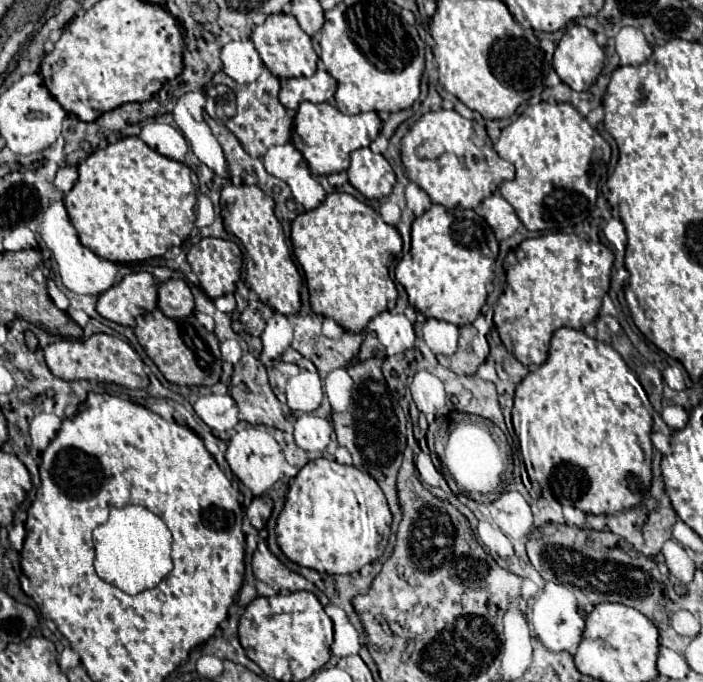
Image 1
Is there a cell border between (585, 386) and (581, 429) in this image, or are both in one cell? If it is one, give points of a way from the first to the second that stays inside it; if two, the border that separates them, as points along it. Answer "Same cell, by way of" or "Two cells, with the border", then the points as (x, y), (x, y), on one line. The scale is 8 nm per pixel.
Same cell, by way of (582, 402), (584, 427)

